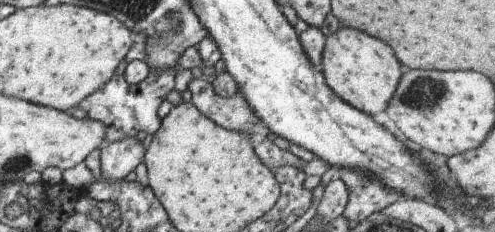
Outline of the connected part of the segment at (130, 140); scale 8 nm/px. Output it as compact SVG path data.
M124 137L103 145L100 151L100 167L104 179L124 179L128 173L135 171L143 162L148 141L143 142L135 137Z

